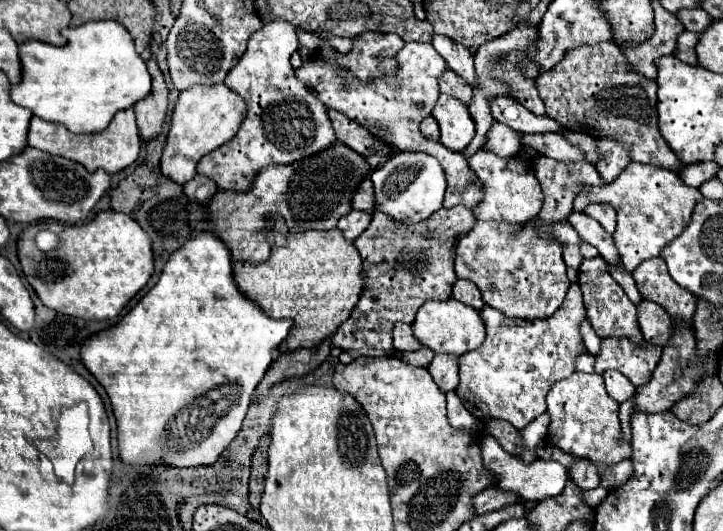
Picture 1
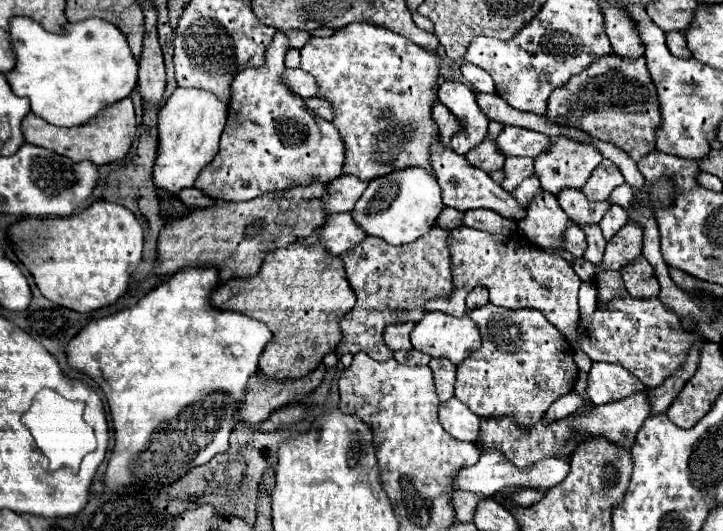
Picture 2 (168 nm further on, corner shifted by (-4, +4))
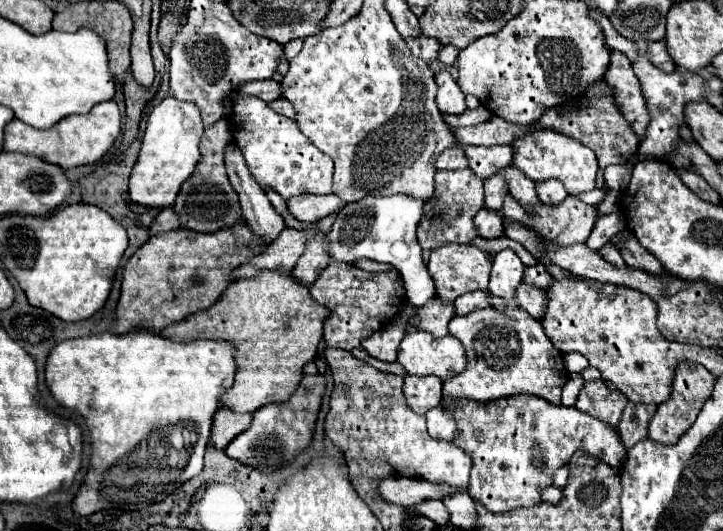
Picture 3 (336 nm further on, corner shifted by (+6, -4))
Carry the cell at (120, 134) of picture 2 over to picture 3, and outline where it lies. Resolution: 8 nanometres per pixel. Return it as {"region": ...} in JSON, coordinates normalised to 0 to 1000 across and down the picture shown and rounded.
{"region":[[[158,190],[136,194],[124,213],[119,217],[97,217],[97,224],[86,224],[86,232],[77,232],[69,243],[47,243],[25,224],[17,224],[6,239],[6,284],[17,288],[36,288],[55,296],[64,307],[75,307],[86,318],[97,315],[111,315],[111,311],[124,311],[136,303],[158,269],[158,262],[166,250],[166,209]]]}

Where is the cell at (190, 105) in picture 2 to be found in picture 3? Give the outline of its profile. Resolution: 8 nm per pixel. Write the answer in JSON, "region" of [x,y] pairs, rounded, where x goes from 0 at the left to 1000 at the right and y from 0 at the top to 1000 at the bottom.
{"region":[[[241,183],[224,186],[213,202],[202,232],[202,254],[196,262],[191,299],[180,326],[180,375],[207,394],[238,390],[249,348],[266,330],[271,307],[277,303],[274,269],[279,250],[282,235],[277,224],[277,209],[274,202],[268,202],[268,194],[246,190]]]}

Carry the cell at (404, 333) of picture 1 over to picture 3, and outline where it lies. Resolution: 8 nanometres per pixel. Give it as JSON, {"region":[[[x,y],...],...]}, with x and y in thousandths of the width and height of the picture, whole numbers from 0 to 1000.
{"region":[[[537,612],[528,623],[520,623],[517,631],[501,638],[501,657],[509,661],[512,672],[526,680],[548,680],[550,650],[556,635],[562,631],[562,620],[556,612]]]}

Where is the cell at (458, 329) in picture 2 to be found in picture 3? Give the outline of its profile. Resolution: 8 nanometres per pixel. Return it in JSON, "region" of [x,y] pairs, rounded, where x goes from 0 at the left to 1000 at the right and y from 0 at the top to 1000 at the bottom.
{"region":[[[564,623],[550,657],[550,684],[564,706],[603,706],[620,718],[645,691],[645,669],[625,631],[603,638],[589,623]]]}

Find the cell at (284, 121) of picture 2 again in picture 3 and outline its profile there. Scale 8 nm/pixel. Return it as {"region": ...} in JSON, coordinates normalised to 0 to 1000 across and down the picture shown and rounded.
{"region":[[[337,179],[324,190],[324,213],[315,220],[315,232],[324,254],[321,266],[337,288],[340,311],[362,356],[376,352],[393,375],[420,363],[434,367],[456,363],[462,307],[454,292],[448,292],[440,277],[434,277],[434,269],[426,258],[420,258],[412,247],[407,224],[385,217],[362,186]]]}

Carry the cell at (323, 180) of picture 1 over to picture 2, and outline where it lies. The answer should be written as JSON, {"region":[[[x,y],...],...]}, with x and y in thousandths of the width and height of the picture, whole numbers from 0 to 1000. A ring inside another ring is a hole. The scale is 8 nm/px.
{"region":[[[429,341],[423,352],[404,348],[393,360],[371,360],[354,375],[337,382],[307,379],[285,394],[268,394],[263,405],[232,420],[219,446],[219,495],[216,514],[232,522],[254,503],[299,503],[304,529],[321,522],[349,522],[360,510],[365,480],[376,469],[398,465],[409,454],[429,446],[445,420],[451,420],[454,401],[448,397],[448,367],[454,348],[445,341]],[[351,416],[362,416],[362,439],[354,446],[337,446],[337,427]]]}

